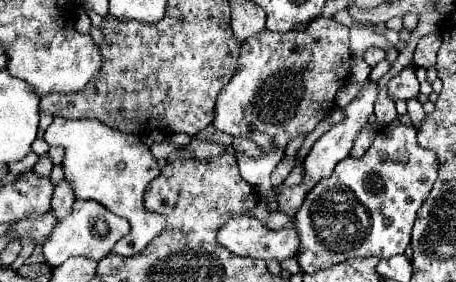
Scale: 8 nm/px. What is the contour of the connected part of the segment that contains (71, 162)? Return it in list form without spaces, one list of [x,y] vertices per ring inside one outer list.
[[[55,118],[43,138],[49,146],[65,148],[63,172],[77,200],[95,200],[113,214],[129,220],[131,232],[115,244],[115,254],[125,258],[135,256],[163,230],[163,216],[151,214],[143,208],[143,194],[149,182],[159,176],[159,166],[139,136],[111,130],[99,120]]]

